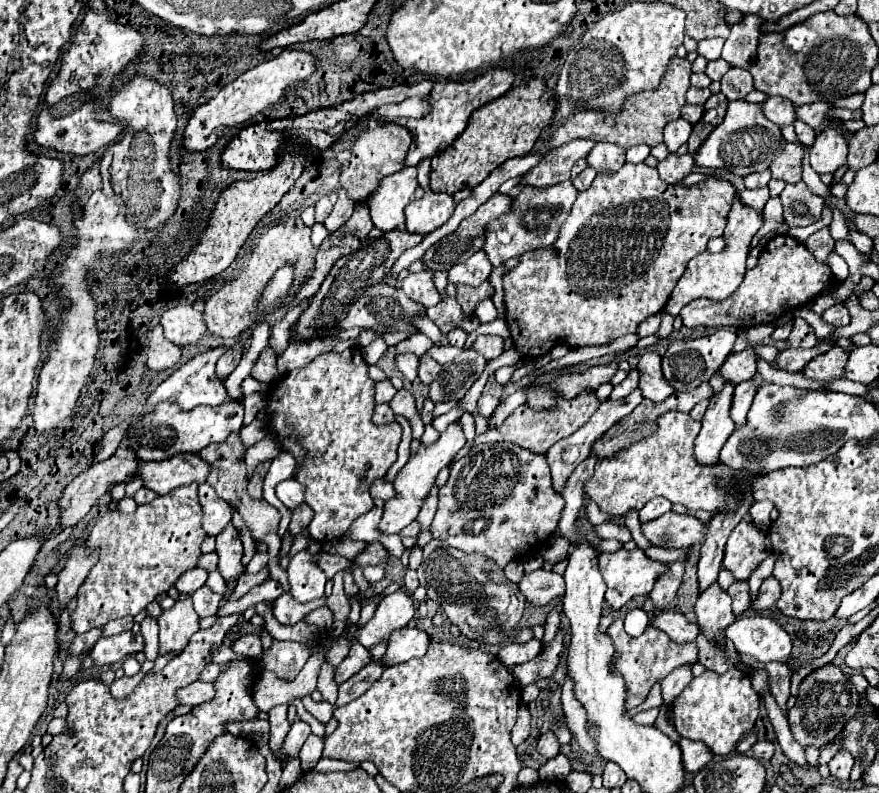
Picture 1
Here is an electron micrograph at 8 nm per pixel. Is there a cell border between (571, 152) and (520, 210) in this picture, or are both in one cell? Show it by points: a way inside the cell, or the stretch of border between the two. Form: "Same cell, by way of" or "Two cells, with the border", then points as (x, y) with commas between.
Two cells, with the border (526, 186), (535, 186), (538, 188), (550, 187), (551, 185), (556, 185), (561, 181), (571, 179)

